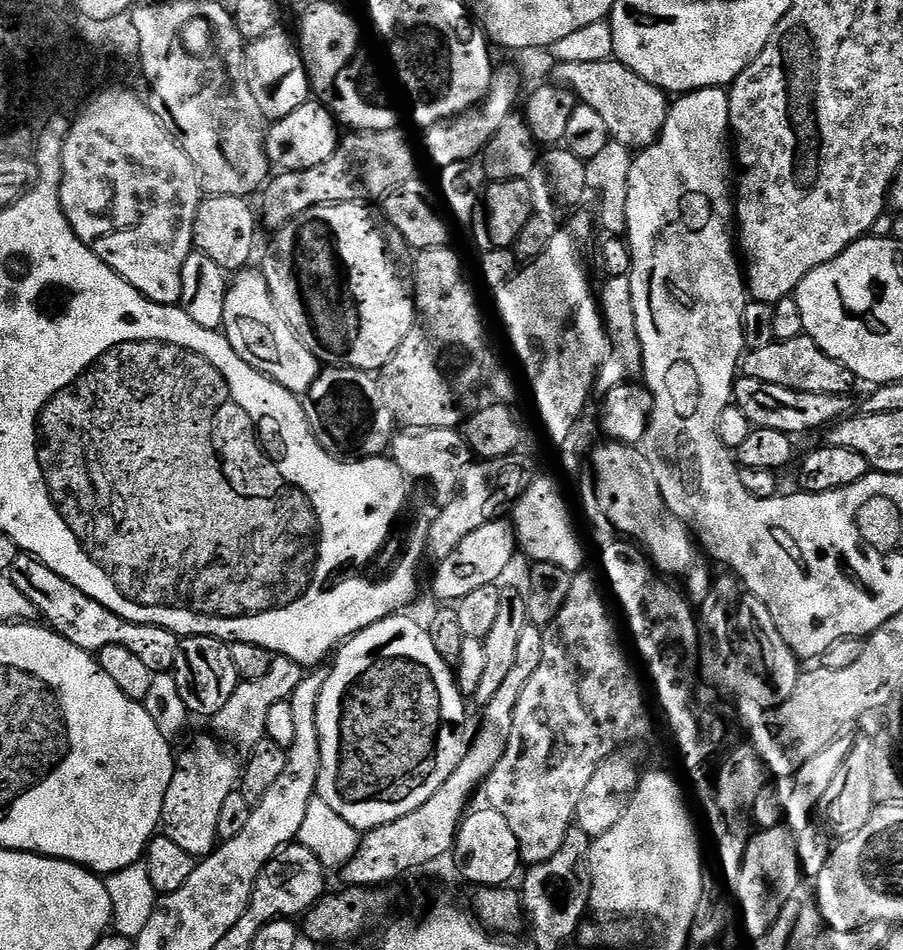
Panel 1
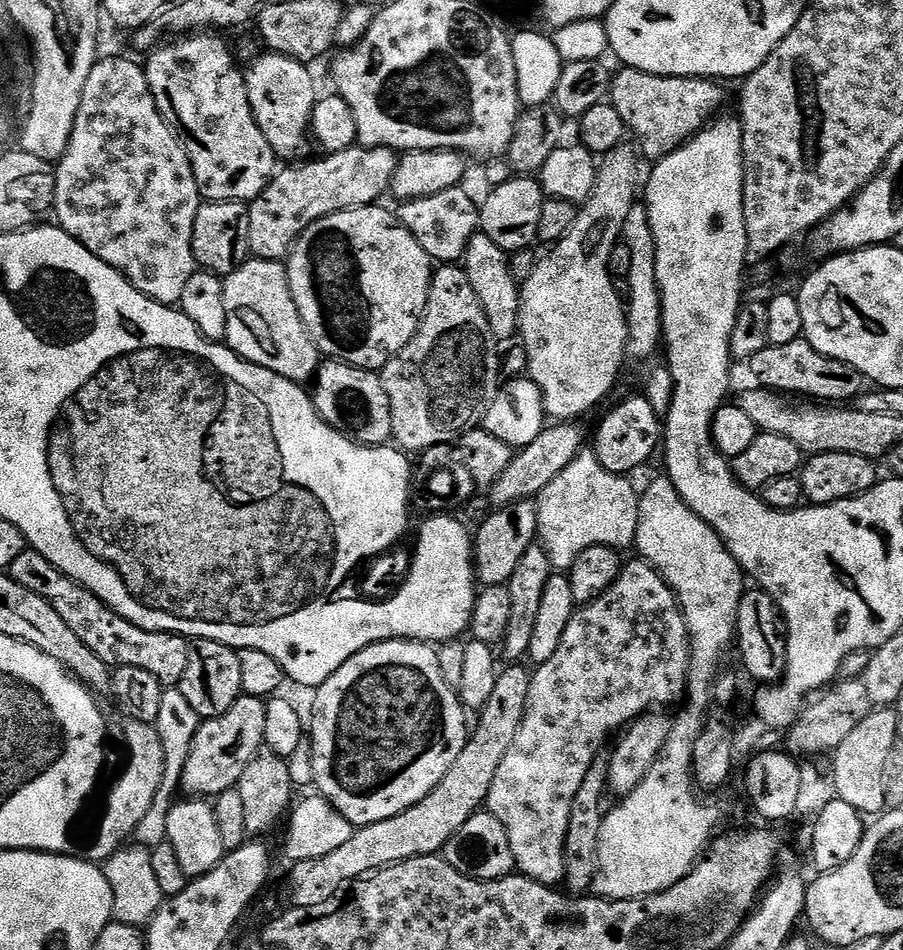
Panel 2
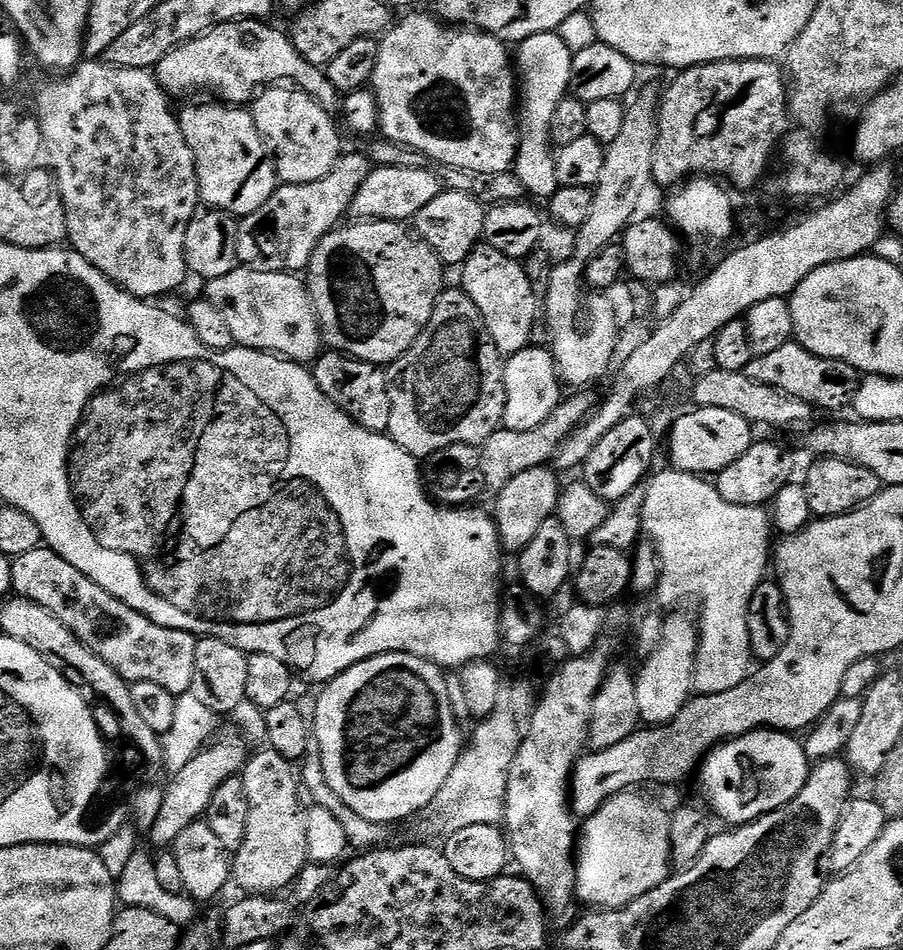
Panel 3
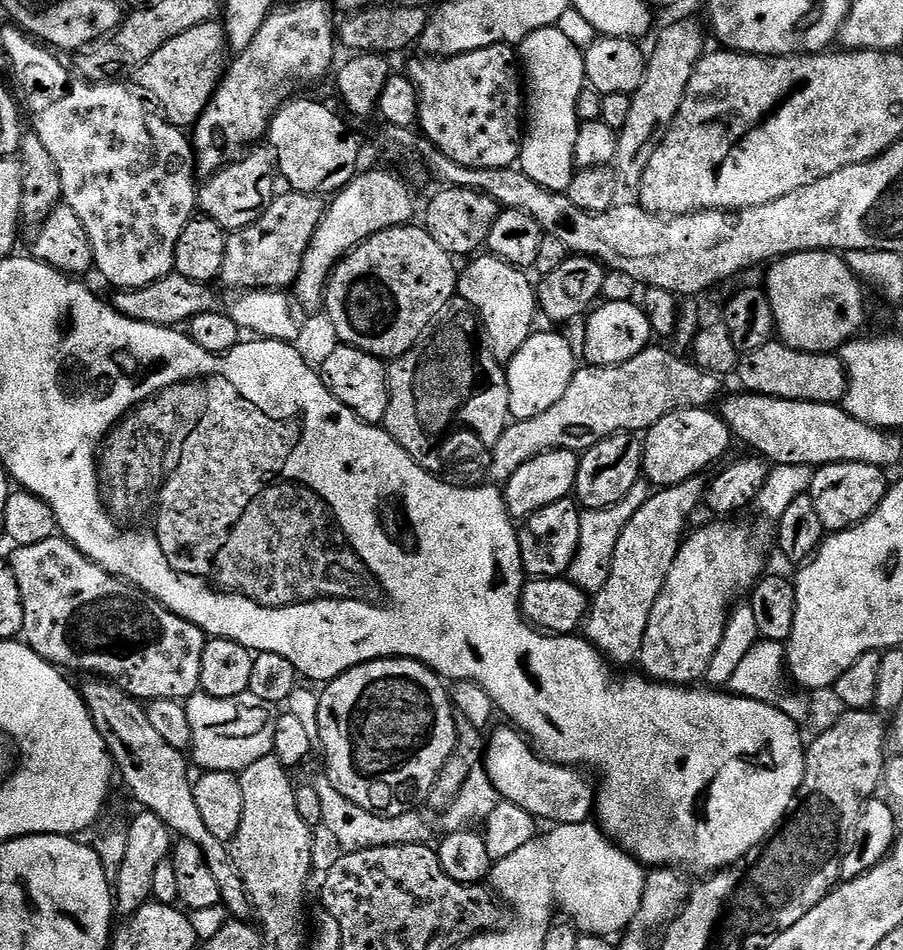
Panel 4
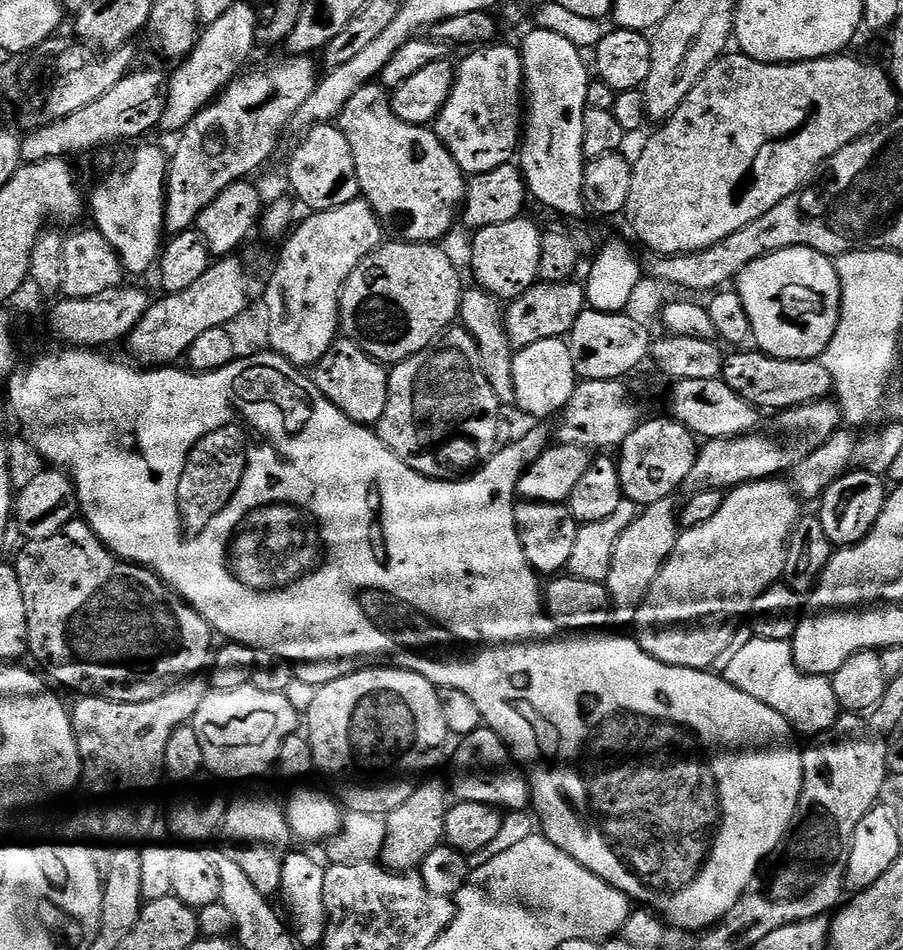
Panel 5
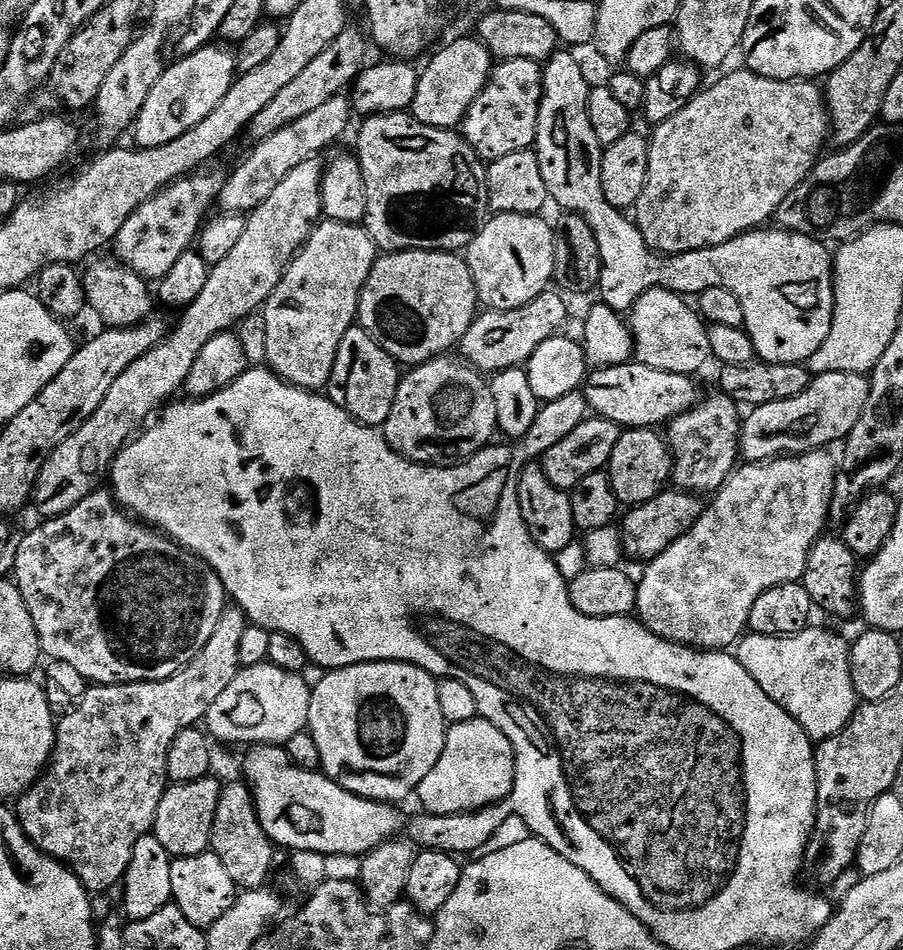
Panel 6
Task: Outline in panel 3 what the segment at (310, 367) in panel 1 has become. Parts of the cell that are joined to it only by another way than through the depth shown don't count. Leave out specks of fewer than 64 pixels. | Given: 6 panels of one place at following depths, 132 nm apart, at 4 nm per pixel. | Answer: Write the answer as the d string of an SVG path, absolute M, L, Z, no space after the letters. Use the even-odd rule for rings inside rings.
M238 266L226 274L226 278L214 278L203 287L203 295L207 300L222 310L222 318L226 318L232 339L239 347L271 352L274 356L283 356L285 360L305 366L311 365L321 355L320 323L316 321L316 311L308 296L307 283L299 275L291 272L265 272L256 266Z

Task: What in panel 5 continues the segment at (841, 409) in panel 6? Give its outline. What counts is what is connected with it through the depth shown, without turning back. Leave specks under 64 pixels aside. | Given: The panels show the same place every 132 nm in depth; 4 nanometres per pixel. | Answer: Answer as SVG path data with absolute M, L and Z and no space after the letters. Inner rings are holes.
M835 399L819 400L797 408L785 408L779 413L780 437L732 436L728 440L709 440L697 451L694 467L686 474L682 492L685 497L702 490L731 490L739 484L755 480L771 480L781 474L791 473L793 466L814 454L835 432L842 428L842 411Z

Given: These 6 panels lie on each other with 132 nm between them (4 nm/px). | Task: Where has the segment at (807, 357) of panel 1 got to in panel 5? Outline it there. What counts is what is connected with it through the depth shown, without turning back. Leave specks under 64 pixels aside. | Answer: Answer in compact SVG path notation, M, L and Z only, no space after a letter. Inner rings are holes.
M732 350L725 355L722 379L726 386L730 386L730 390L734 390L734 394L746 398L746 402L750 402L758 409L797 408L803 404L827 400L833 395L830 370L826 370L826 366L819 358L815 360L783 360L768 356L759 350L740 351L744 350Z

